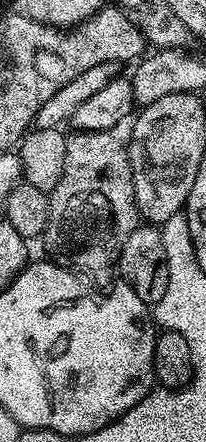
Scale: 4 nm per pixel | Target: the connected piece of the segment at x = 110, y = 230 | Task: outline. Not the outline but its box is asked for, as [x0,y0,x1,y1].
[44,130,140,286]

